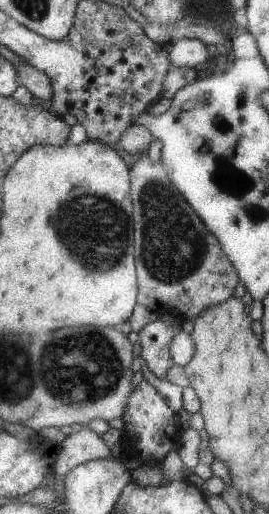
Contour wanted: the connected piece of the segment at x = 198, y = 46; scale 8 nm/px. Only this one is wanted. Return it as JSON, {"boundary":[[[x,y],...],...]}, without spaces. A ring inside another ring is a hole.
{"boundary":[[[182,38],[168,45],[169,64],[173,68],[195,68],[208,58],[207,44],[199,39]]]}

